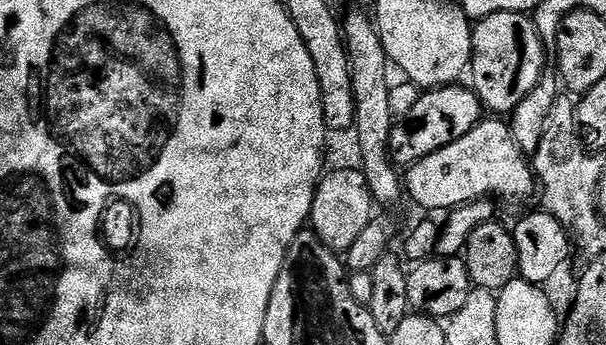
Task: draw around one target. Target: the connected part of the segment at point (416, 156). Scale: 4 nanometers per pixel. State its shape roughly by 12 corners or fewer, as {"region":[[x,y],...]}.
{"region":[[470,87],[433,88],[392,125],[399,166],[484,119]]}

